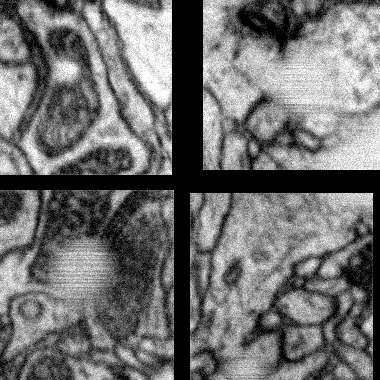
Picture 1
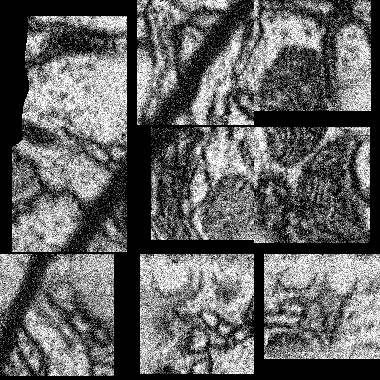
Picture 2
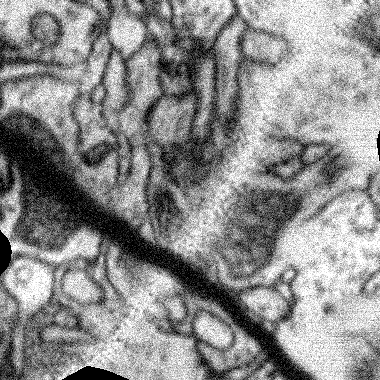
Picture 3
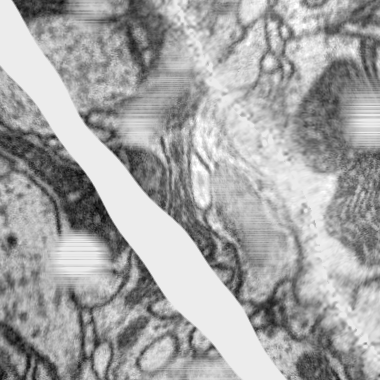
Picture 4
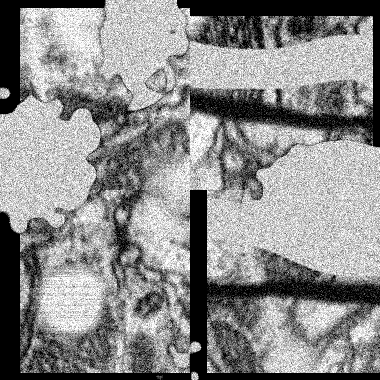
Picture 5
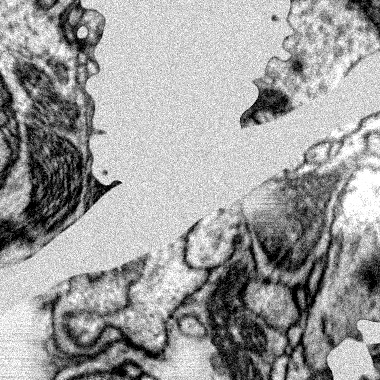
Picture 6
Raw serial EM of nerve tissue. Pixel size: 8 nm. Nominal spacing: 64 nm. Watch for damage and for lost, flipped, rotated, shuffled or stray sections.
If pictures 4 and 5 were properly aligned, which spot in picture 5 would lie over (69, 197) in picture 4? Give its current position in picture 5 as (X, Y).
(128, 189)

